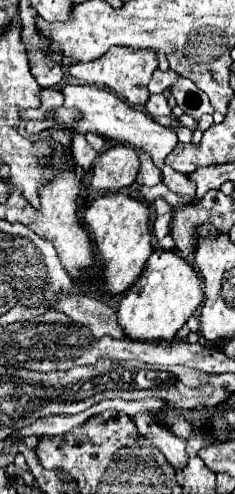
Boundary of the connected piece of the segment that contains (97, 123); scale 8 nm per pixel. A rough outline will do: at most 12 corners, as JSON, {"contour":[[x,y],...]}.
{"contour":[[66,85],[80,111],[72,129],[146,151],[164,185],[194,195],[192,181],[164,163],[172,129],[98,85]]}

